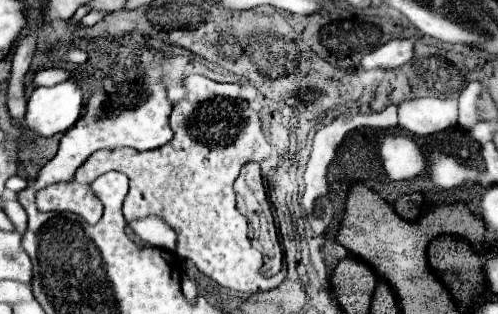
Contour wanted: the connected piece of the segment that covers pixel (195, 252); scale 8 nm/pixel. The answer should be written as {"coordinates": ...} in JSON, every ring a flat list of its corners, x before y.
{"coordinates":[[202,75,184,79,186,95,170,113,174,137,152,151,116,149,94,153,78,171,72,183,56,183,38,191,40,211,64,211,80,215,94,225,103,214,103,205,90,191,90,183,108,171,122,171,130,177,130,191,124,201,126,223,158,215,171,228,179,228,176,253,192,259,196,267,218,285,242,293,258,293,280,285,286,269,274,277,260,273,262,255,250,245,246,219,236,211,232,183,244,163,270,157,272,145,260,129,260,115,242,101,238,83,218,83]]}

